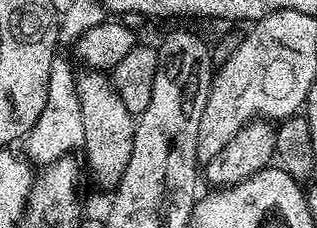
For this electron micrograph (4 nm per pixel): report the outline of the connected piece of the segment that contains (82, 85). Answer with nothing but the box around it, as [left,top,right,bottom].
[75,71,136,191]

